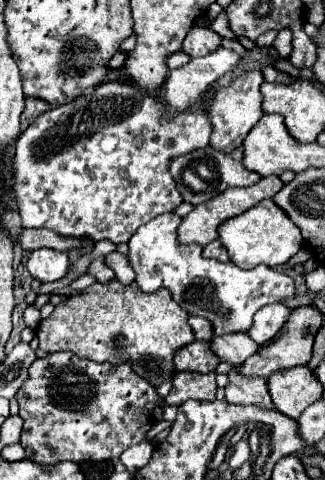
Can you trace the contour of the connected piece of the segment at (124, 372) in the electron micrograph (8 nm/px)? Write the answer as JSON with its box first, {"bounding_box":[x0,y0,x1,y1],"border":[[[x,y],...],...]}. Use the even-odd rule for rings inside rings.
{"bounding_box":[18,350,166,464],"border":[[[58,350],[38,358],[32,368],[28,368],[28,380],[20,386],[18,394],[20,418],[24,420],[24,430],[20,444],[26,450],[26,458],[40,464],[54,462],[102,462],[110,458],[118,458],[126,448],[144,440],[144,436],[152,430],[156,422],[162,420],[162,410],[166,400],[158,394],[158,390],[142,376],[138,376],[130,362],[120,366],[108,362],[92,362],[84,360],[68,350]]]}

